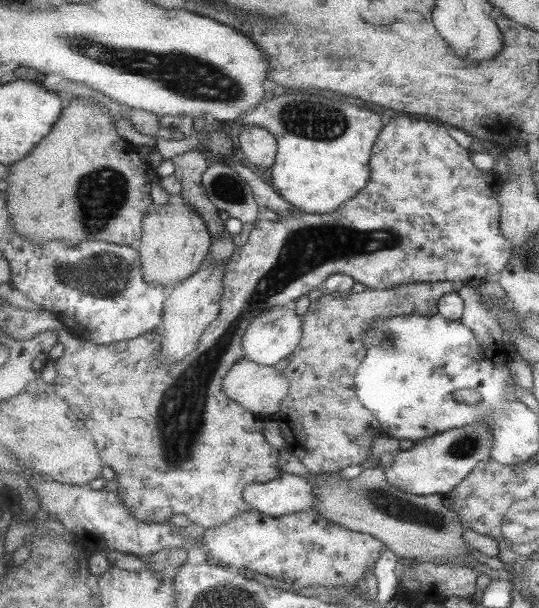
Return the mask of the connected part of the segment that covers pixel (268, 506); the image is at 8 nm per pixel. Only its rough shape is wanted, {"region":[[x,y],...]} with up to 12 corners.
{"region":[[282,474],[244,491],[248,506],[274,517],[316,505],[307,476]]}

